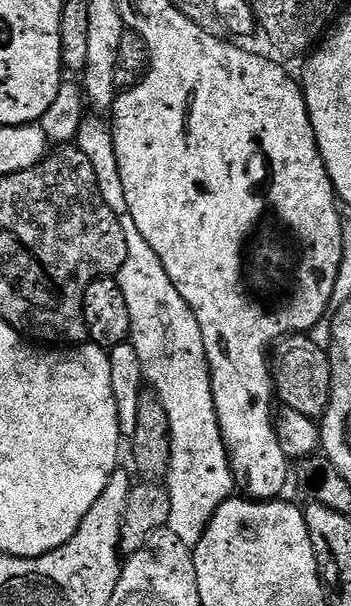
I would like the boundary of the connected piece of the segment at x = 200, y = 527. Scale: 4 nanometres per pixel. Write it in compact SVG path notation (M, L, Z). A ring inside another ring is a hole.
M87 115L79 127L76 147L92 162L96 170L96 182L104 202L112 206L124 226L124 238L128 242L128 258L117 274L120 290L128 301L130 315L130 339L136 354L140 354L140 366L145 383L156 390L159 401L169 418L171 434L171 466L166 474L166 488L172 502L167 528L191 550L195 548L207 530L208 522L236 490L230 457L222 438L219 416L216 414L212 394L210 363L204 350L204 338L196 314L180 298L180 290L168 278L168 270L160 262L156 250L144 242L144 234L136 230L132 214L128 210L128 198L124 198L124 182L120 182L120 166L116 162L114 134L109 123L98 116Z

